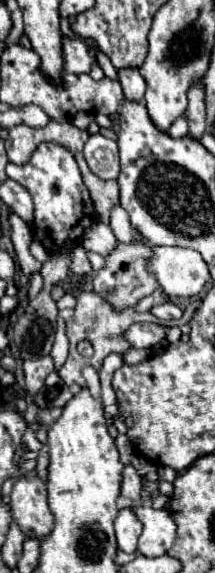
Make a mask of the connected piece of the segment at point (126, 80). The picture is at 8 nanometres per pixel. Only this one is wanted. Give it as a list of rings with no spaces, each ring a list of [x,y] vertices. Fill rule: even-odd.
[[[124,68],[124,70],[118,72],[118,76],[120,76],[122,88],[124,88],[124,96],[128,100],[140,102],[144,98],[144,90],[146,90],[146,82],[140,76],[140,72],[138,70],[132,70],[132,68]]]

